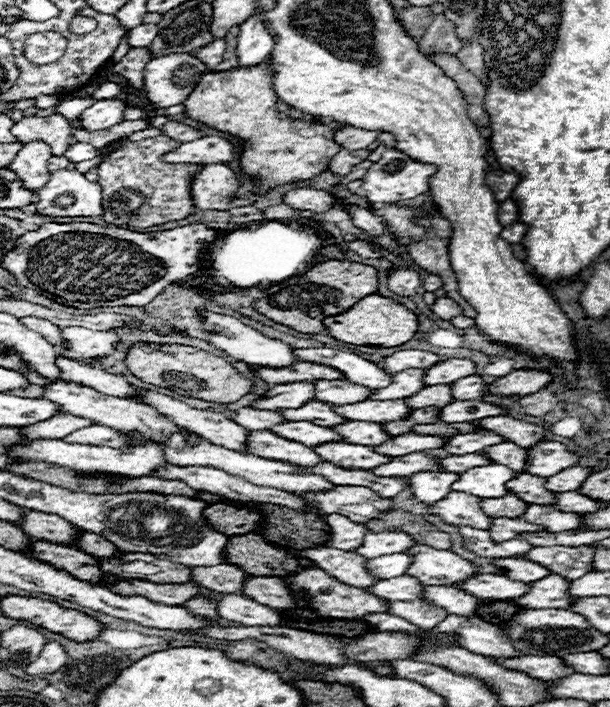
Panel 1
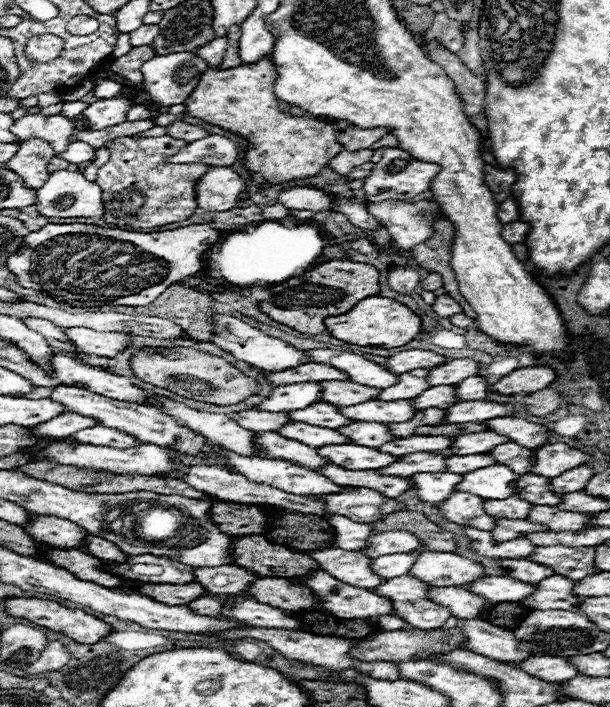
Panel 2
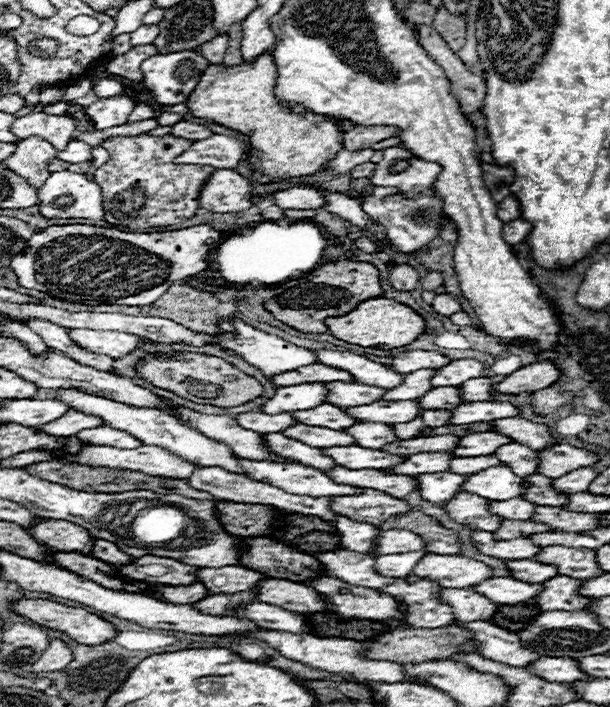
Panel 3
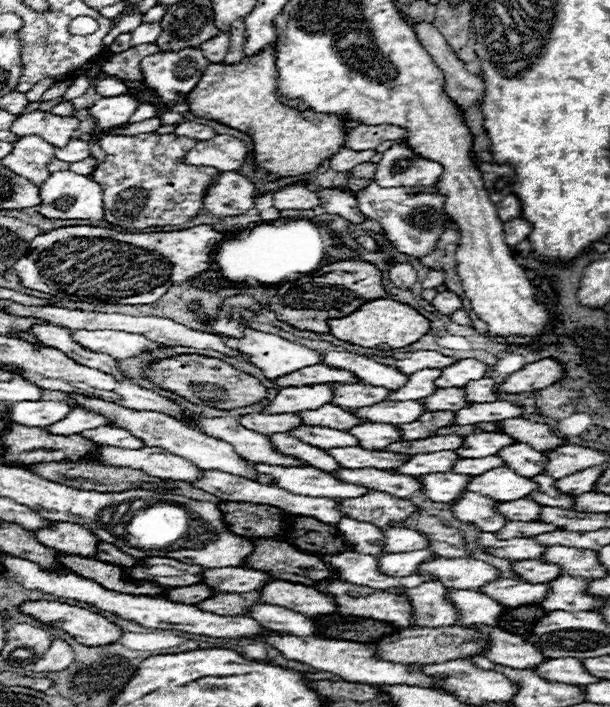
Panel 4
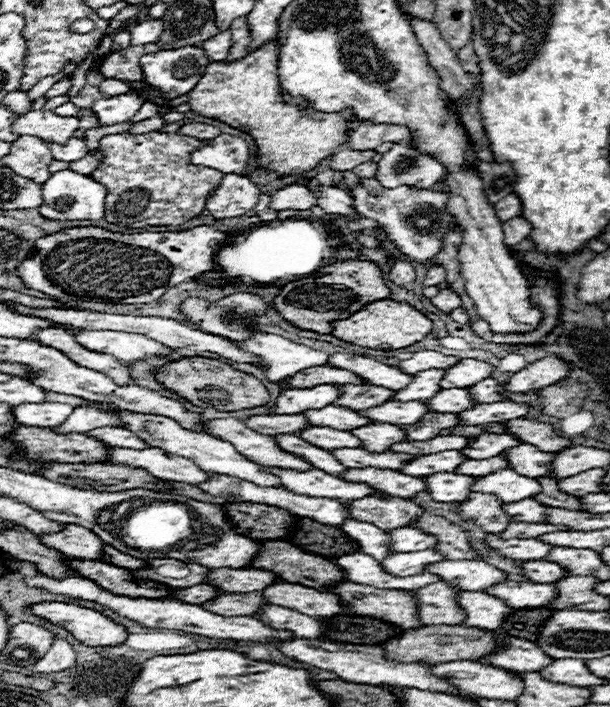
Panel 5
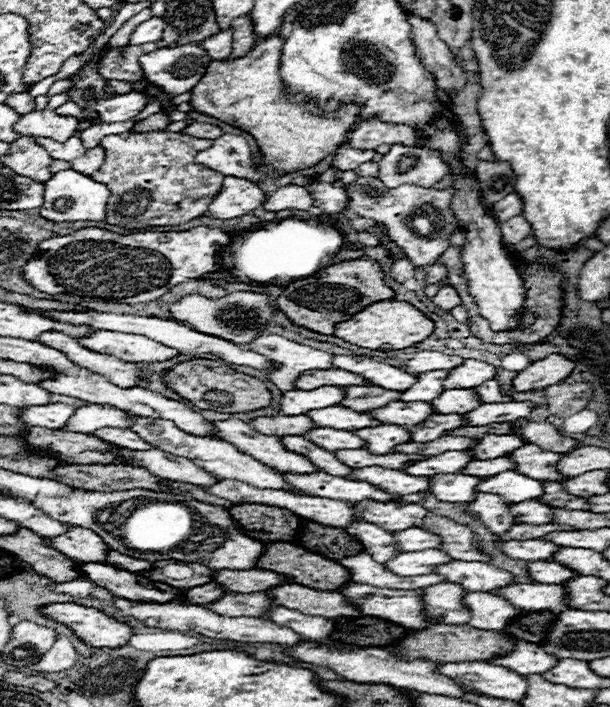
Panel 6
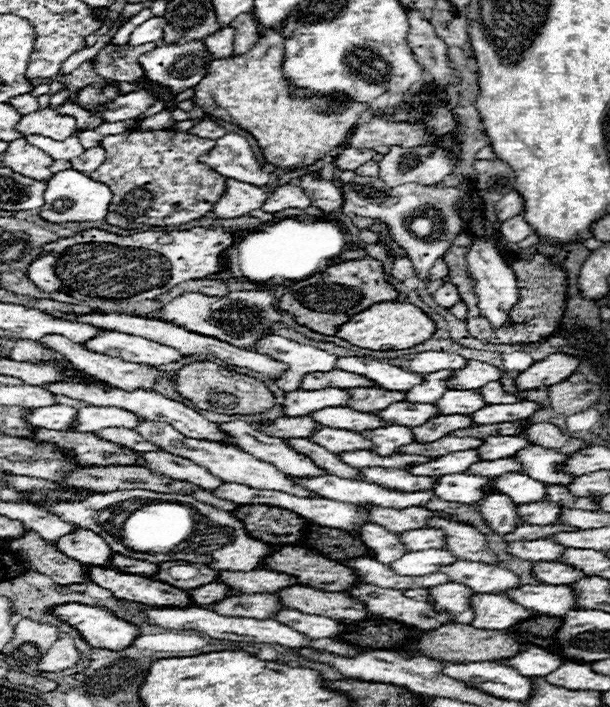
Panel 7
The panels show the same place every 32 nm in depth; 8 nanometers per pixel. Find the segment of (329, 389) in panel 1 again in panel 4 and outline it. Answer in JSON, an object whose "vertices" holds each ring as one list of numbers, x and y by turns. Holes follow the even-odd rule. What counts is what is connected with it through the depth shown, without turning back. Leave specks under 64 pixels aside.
{"vertices":[[332,384,332,386,336,386,336,398,332,400,332,404,352,410,384,402,386,396,390,394,390,390,370,384]]}

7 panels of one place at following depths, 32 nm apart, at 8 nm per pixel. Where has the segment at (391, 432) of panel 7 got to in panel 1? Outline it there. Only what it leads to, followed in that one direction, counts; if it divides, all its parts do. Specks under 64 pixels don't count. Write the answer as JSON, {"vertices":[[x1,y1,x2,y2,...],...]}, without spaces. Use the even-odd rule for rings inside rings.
{"vertices":[[348,420,340,426,334,426,334,430,340,430,344,434,346,442,356,442,362,446,380,446,388,438,392,438,380,424,376,422,360,422,360,420]]}

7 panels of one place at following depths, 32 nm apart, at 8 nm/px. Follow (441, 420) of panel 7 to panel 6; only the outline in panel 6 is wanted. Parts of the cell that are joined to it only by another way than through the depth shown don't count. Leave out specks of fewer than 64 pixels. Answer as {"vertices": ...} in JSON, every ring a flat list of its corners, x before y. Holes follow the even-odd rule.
{"vertices":[[432,414,432,418,422,422,420,426,412,426,410,430,412,430,414,442,432,442,444,436,446,432,462,426,468,426,468,420,460,414]]}

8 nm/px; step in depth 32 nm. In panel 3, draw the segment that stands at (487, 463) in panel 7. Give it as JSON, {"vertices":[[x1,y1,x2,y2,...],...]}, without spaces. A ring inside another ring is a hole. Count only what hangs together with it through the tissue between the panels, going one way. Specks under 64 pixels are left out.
{"vertices":[[484,456,484,458,454,458,450,470,456,472,456,474,468,476,468,474,476,474,476,472,482,472,486,468,492,468,492,466,500,466,500,460,496,456]]}

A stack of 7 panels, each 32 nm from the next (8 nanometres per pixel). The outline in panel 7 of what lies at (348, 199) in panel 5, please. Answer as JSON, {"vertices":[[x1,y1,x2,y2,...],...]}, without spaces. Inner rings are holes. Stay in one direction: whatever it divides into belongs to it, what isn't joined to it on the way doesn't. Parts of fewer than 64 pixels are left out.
{"vertices":[[302,174,300,188,310,198,310,204,324,212,336,210,342,202,342,190,338,186,334,186,334,182,324,180,316,174]]}

